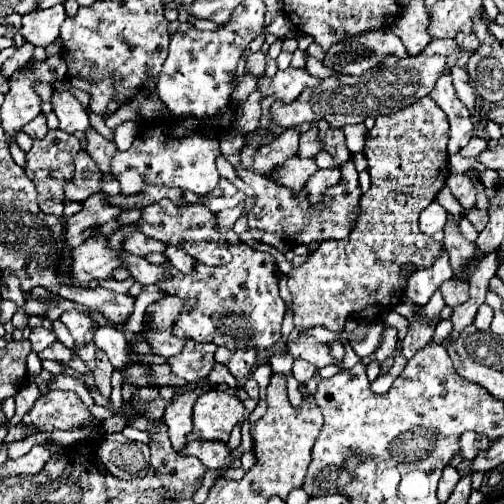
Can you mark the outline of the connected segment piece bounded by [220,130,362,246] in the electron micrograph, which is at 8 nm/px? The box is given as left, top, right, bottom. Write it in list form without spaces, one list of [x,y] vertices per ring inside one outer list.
[[[230,130],[232,134],[222,134],[220,138],[220,146],[222,146],[222,156],[234,166],[236,174],[254,190],[256,194],[256,204],[252,208],[252,212],[248,214],[248,224],[250,228],[262,228],[266,232],[278,234],[282,240],[290,242],[290,244],[312,244],[312,242],[326,242],[326,240],[342,240],[352,232],[352,226],[356,224],[356,214],[360,212],[360,186],[358,186],[358,172],[352,164],[352,160],[348,160],[342,166],[342,180],[334,186],[330,186],[326,190],[326,196],[322,198],[322,210],[312,210],[312,204],[308,202],[308,194],[306,190],[302,190],[296,198],[292,194],[292,190],[270,182],[264,176],[254,174],[252,170],[244,170],[240,166],[240,150],[244,148],[244,138],[242,134],[234,134],[234,130]]]

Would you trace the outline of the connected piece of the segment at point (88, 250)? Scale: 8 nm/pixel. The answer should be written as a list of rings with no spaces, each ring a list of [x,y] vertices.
[[[90,236],[84,244],[72,250],[70,276],[76,284],[86,286],[90,280],[110,278],[112,270],[120,266],[116,250],[110,250],[104,236]]]

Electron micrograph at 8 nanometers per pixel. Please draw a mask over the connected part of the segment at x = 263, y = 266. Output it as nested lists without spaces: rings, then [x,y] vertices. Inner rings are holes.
[[[230,244],[232,262],[224,266],[206,266],[196,264],[190,274],[184,274],[172,266],[172,278],[164,278],[164,282],[156,282],[160,290],[170,296],[178,296],[184,302],[184,310],[174,322],[174,334],[178,338],[190,338],[194,342],[212,342],[216,346],[226,346],[228,350],[266,350],[274,346],[282,334],[282,318],[284,318],[284,300],[278,294],[278,266],[274,256],[266,252],[256,252],[248,244]]]

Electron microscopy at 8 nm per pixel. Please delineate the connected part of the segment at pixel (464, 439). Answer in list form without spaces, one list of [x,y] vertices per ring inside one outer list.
[[[464,432],[460,436],[460,456],[466,460],[474,460],[474,456],[482,450],[488,450],[490,440],[476,432]]]

